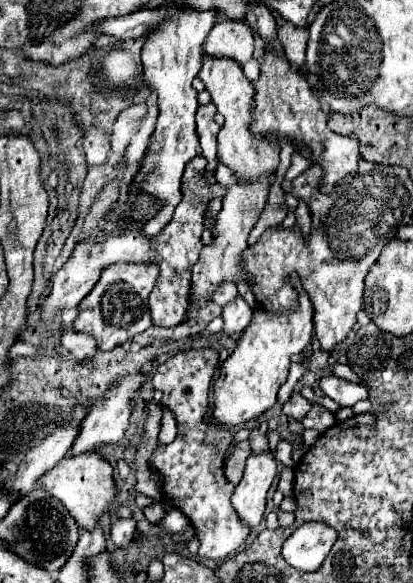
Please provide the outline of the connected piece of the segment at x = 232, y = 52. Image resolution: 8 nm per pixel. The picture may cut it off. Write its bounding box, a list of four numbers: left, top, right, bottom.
[204,20,254,64]

